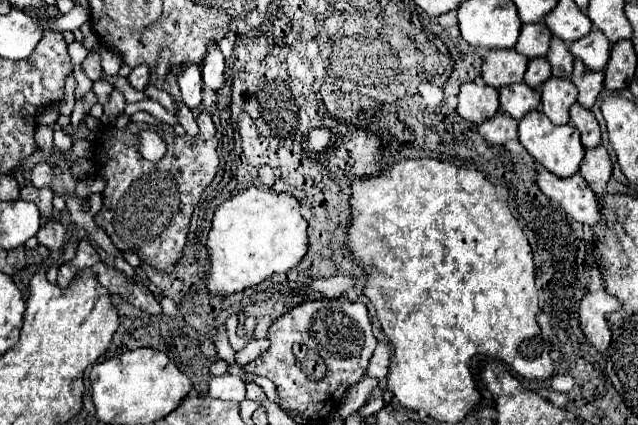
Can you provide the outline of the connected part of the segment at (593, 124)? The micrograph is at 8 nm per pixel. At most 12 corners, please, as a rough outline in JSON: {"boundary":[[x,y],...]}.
{"boundary":[[574,103],[570,119],[584,147],[598,147],[602,131],[592,111]]}

